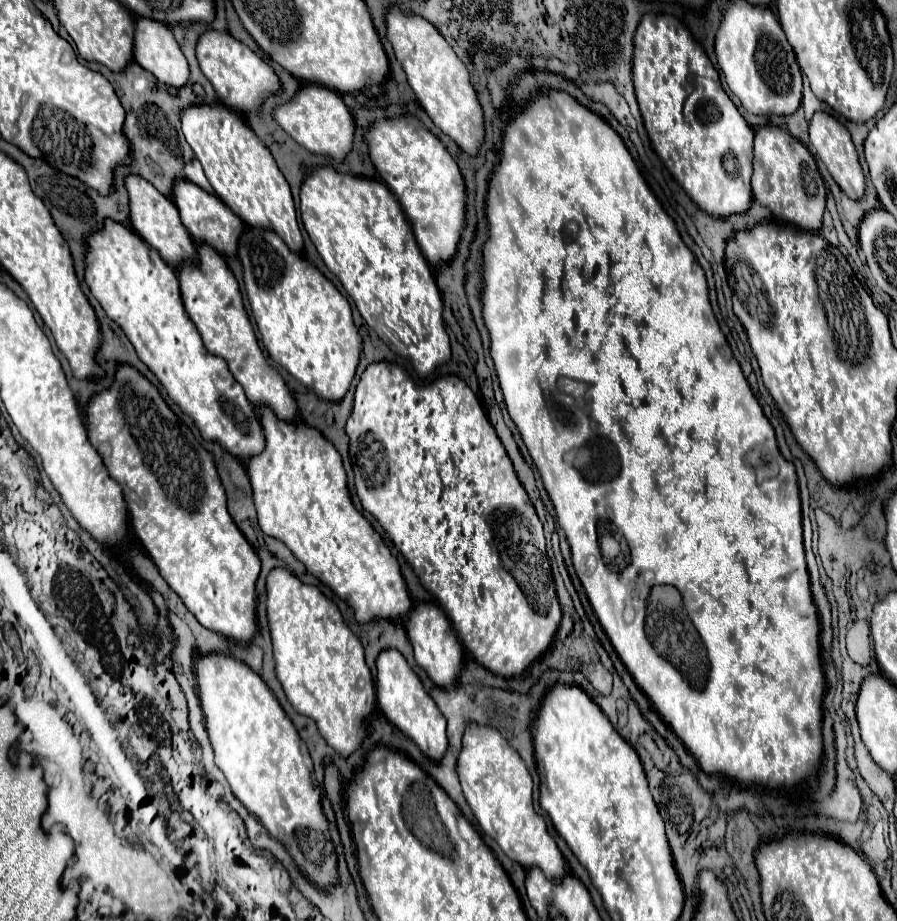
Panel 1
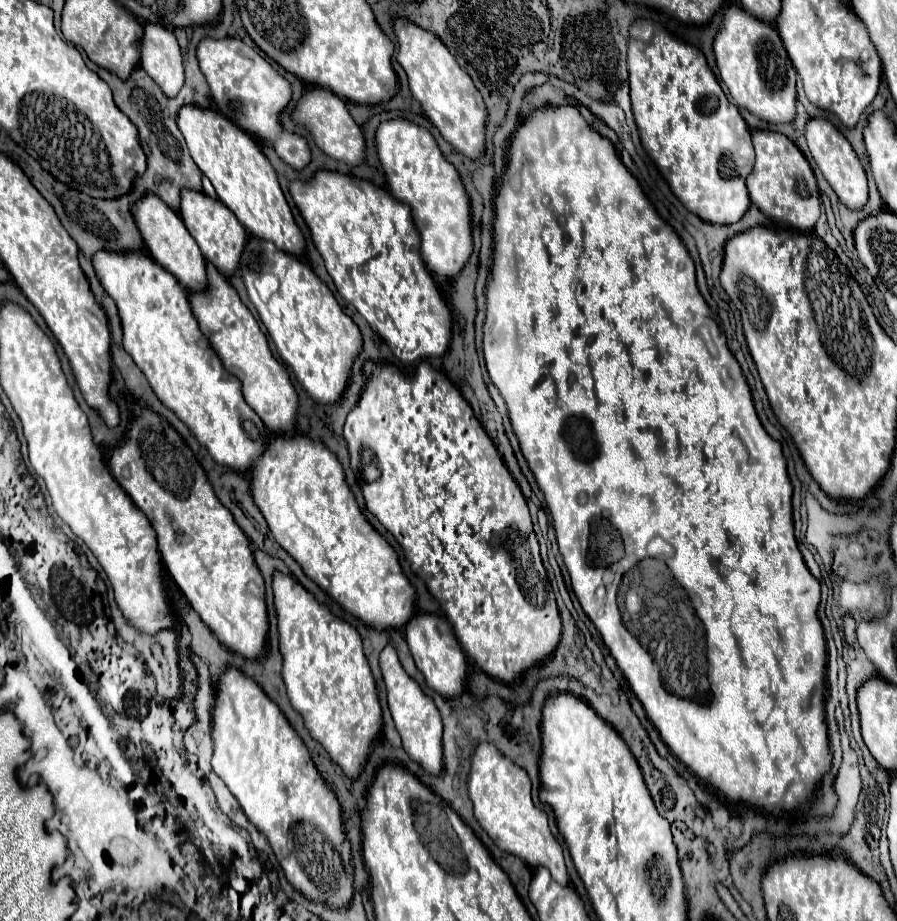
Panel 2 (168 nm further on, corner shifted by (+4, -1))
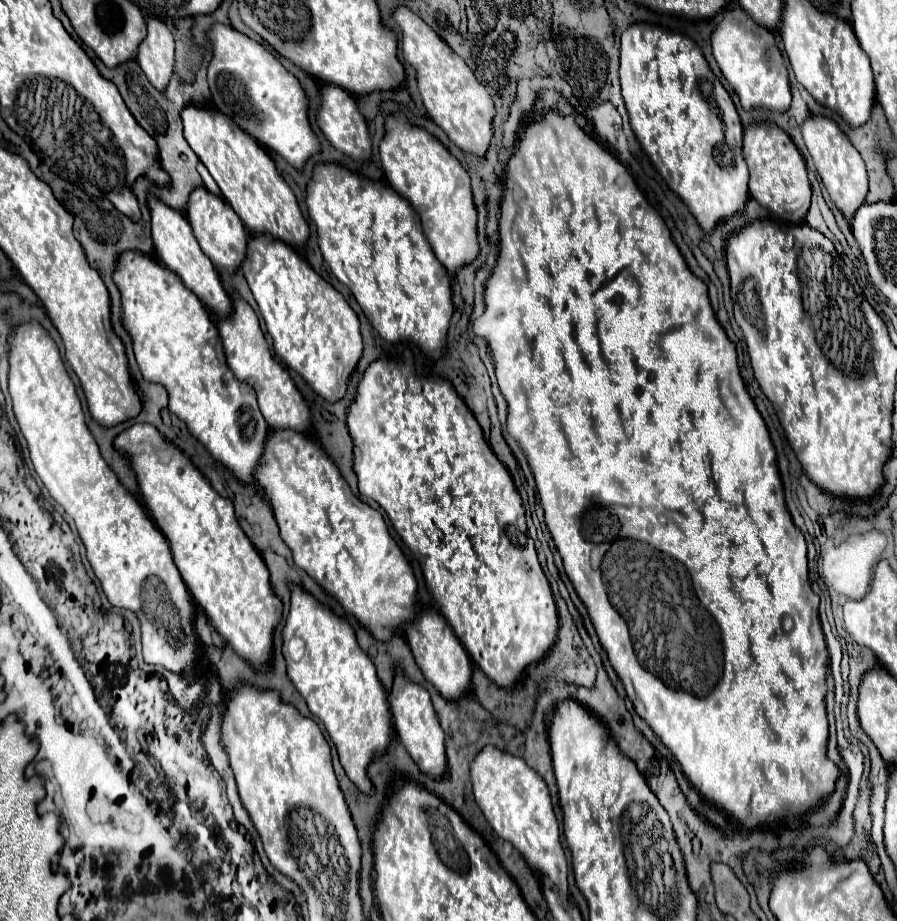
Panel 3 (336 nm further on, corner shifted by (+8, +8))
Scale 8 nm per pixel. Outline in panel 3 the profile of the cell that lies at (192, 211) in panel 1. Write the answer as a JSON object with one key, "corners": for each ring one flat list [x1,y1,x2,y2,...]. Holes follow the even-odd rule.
{"corners":[[197,187,187,203,185,215,193,227,195,239,199,241,203,253,211,259,211,263,217,269,223,271,233,271,241,261,245,259,245,249,247,249,247,231,237,213,231,209,231,205,213,193,209,193,205,187]]}

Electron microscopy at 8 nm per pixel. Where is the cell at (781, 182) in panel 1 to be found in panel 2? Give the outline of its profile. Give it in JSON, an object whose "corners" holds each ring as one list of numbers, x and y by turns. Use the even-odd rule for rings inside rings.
{"corners":[[755,130,753,146,755,146,755,166,747,178,747,188,753,204,775,222,791,220,791,228,811,232,819,218,821,202,813,170,805,156,801,154,801,150,785,134,771,130]]}

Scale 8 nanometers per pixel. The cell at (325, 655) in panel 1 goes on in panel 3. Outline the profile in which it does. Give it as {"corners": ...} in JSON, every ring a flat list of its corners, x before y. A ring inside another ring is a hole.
{"corners":[[291,583,289,593,291,593,291,611,283,629,283,655,287,661,287,675,297,687,297,691,301,693,301,697,305,699,309,711,325,725,327,733,331,735,335,749,339,753,339,761,345,773,349,775,349,779,363,793,371,793,373,785,367,779,367,765,371,763,373,755,377,751,385,751,391,741,391,715,387,707,387,695,381,687,381,681,377,679,375,665,369,659,369,655,365,655,357,645,353,627,347,621,339,619,329,607,321,605,301,585]]}

